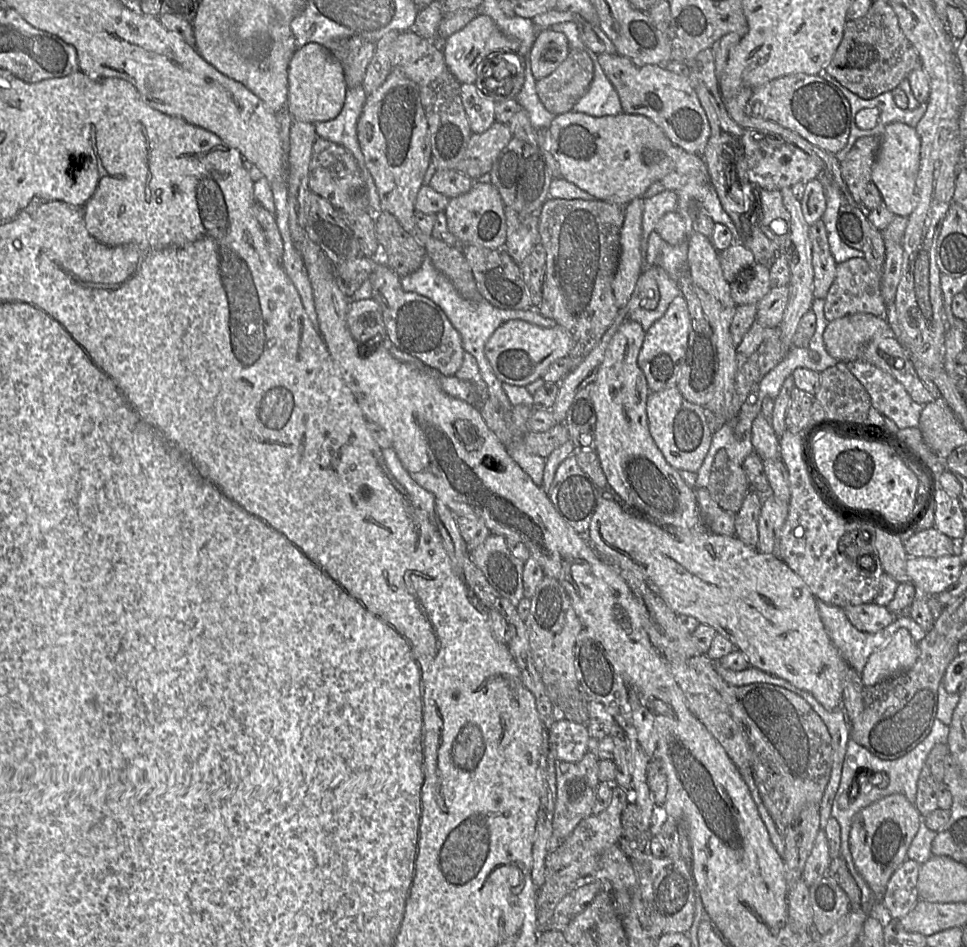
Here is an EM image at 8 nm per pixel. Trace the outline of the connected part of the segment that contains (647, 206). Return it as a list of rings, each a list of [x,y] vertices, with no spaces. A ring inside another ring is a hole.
[[[665,190],[652,197],[643,198],[641,252],[646,252],[649,236],[656,231],[661,217],[668,212],[676,212],[678,208],[677,192]]]

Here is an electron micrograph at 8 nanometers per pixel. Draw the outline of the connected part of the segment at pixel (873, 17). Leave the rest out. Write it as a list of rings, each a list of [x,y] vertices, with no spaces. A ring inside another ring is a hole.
[[[873,1],[865,16],[847,20],[842,40],[823,73],[859,97],[872,99],[895,89],[918,65],[919,55],[901,30],[892,7],[883,1]]]

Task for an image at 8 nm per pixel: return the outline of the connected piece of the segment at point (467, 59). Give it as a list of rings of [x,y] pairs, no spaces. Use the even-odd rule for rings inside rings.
[[[479,15],[463,29],[448,37],[442,47],[445,63],[461,84],[474,84],[480,73],[478,67],[495,52],[516,52],[519,42],[503,33],[493,19]]]

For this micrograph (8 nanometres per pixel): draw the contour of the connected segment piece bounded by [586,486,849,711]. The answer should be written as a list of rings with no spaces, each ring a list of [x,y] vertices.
[[[607,486],[605,490],[608,492],[608,496],[601,494],[601,498],[598,498],[597,508],[591,518],[589,531],[586,537],[596,551],[610,556],[619,568],[627,569],[634,573],[638,578],[652,584],[676,615],[692,616],[701,624],[707,624],[714,628],[718,634],[733,643],[736,650],[745,655],[750,667],[784,679],[793,686],[809,692],[827,711],[833,711],[841,707],[843,693],[842,679],[849,665],[833,645],[824,628],[817,609],[817,599],[797,574],[773,555],[762,554],[758,552],[756,548],[744,544],[735,536],[715,534],[709,529],[690,530],[658,524],[645,516],[639,509],[627,504],[610,487]]]

